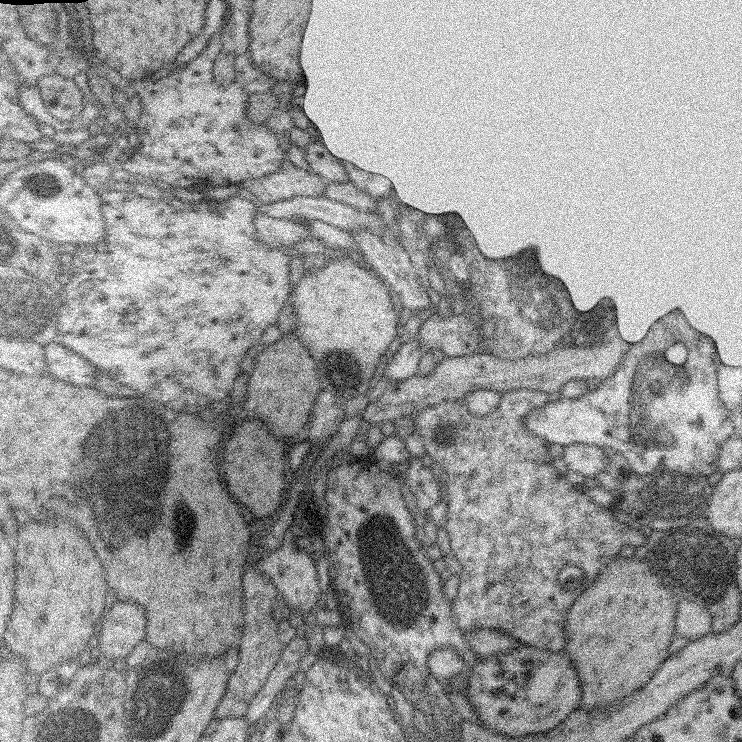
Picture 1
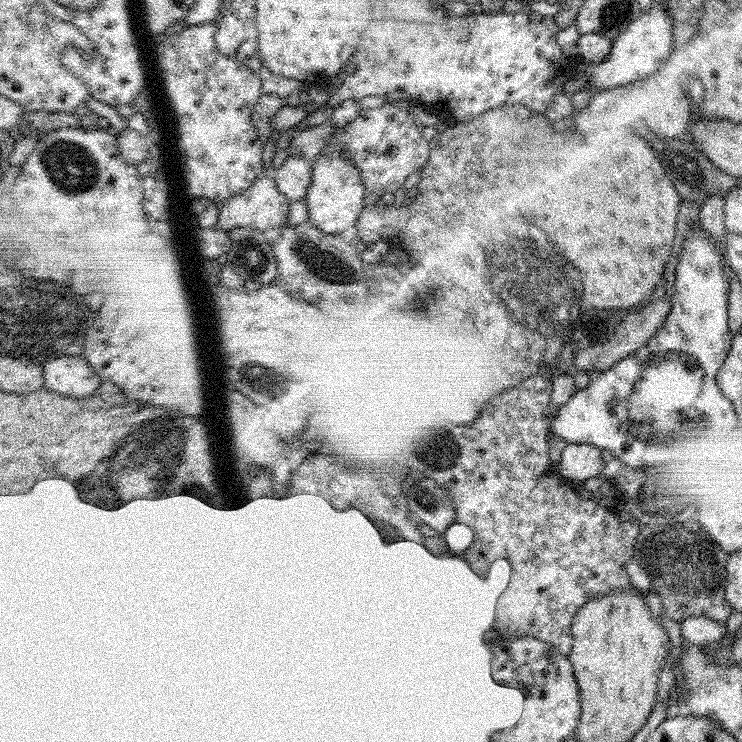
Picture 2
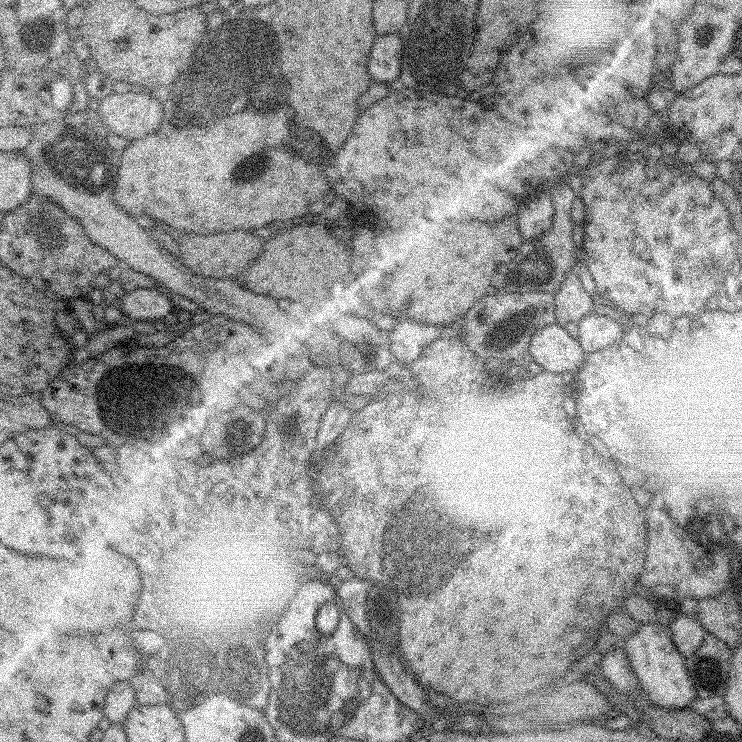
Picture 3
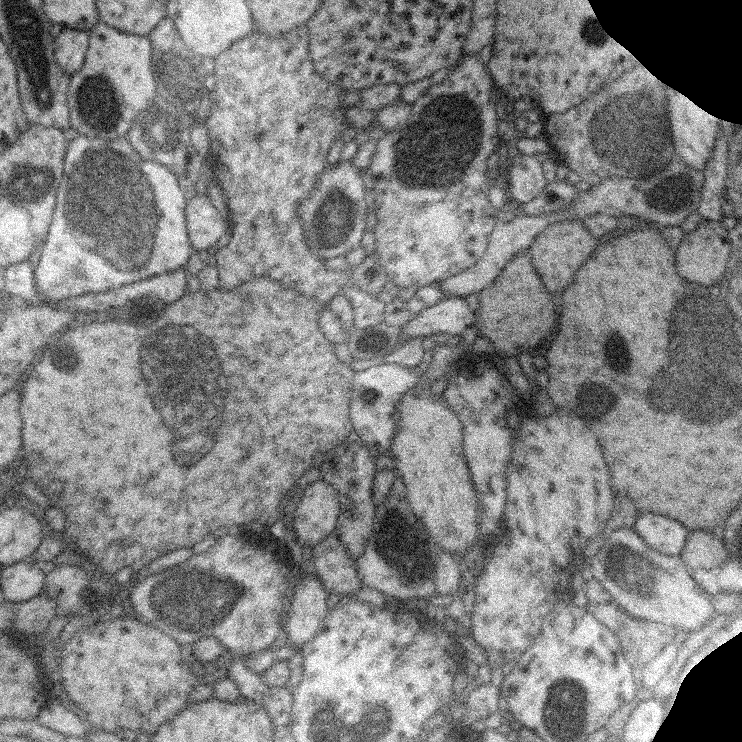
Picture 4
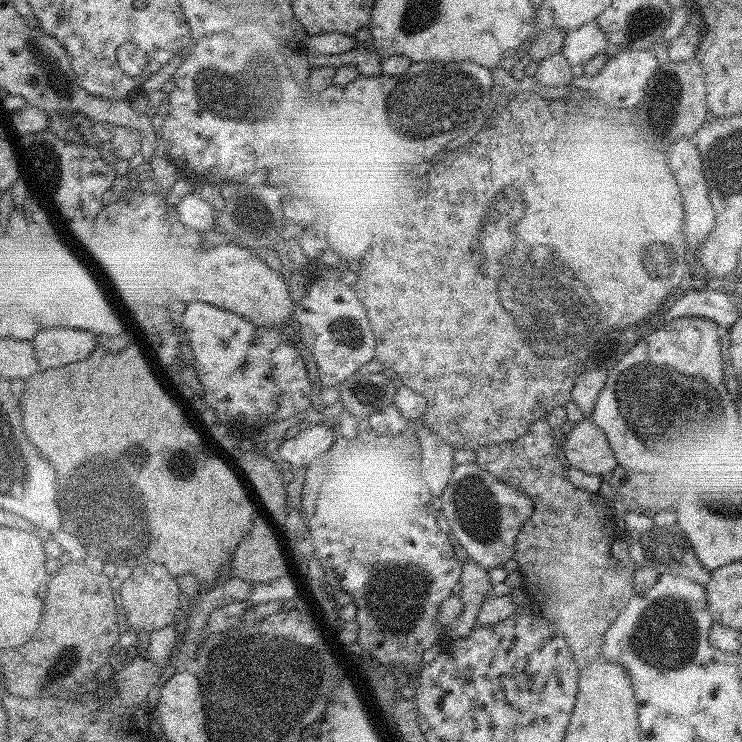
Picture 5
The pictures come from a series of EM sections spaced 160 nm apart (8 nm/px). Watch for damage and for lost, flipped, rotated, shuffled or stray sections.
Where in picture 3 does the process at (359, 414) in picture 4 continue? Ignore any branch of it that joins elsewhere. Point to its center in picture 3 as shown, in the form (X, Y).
(408, 342)

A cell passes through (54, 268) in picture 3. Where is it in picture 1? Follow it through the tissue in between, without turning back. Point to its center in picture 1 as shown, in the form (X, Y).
(261, 649)

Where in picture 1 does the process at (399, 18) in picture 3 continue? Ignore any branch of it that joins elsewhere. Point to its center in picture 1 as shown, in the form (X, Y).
(27, 358)

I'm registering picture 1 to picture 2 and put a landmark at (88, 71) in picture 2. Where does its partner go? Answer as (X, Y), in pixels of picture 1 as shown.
(60, 107)

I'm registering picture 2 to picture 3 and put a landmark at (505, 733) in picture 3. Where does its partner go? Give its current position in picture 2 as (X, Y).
(705, 184)

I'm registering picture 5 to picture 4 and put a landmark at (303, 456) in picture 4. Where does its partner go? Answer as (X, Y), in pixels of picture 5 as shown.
(388, 256)

